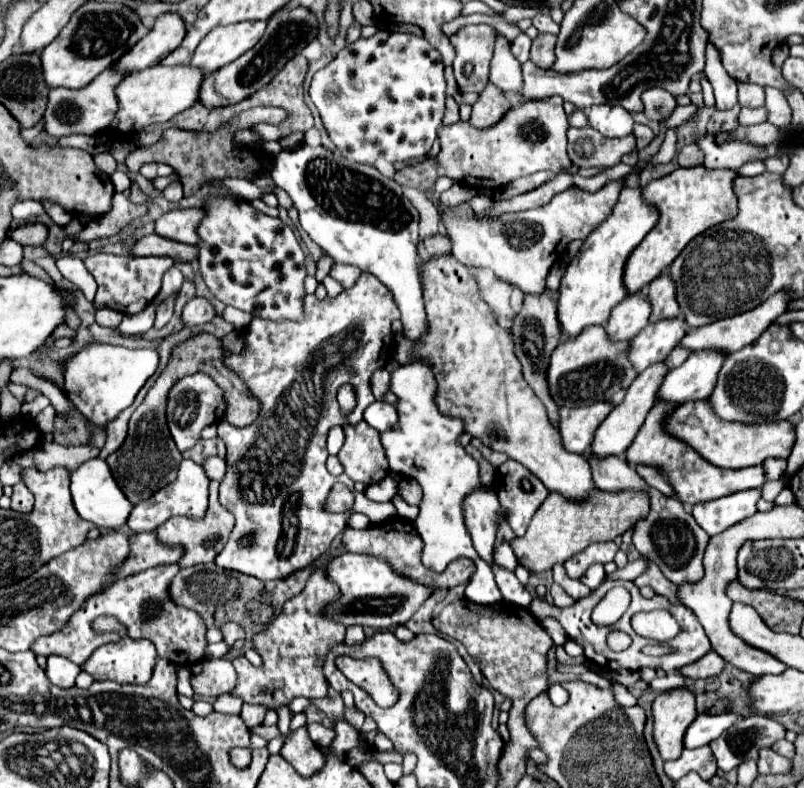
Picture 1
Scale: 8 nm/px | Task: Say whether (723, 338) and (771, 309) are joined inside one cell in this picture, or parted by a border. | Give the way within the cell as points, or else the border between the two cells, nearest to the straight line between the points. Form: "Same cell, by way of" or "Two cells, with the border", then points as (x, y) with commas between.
Same cell, by way of (748, 329)

